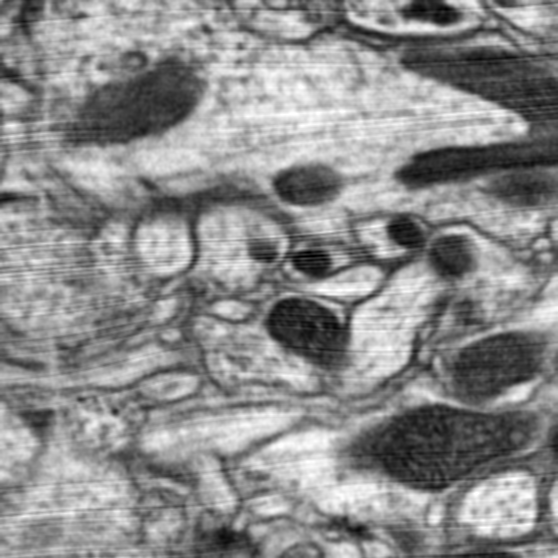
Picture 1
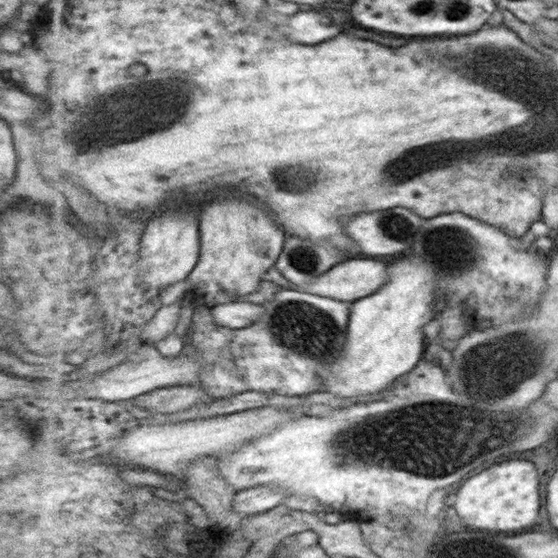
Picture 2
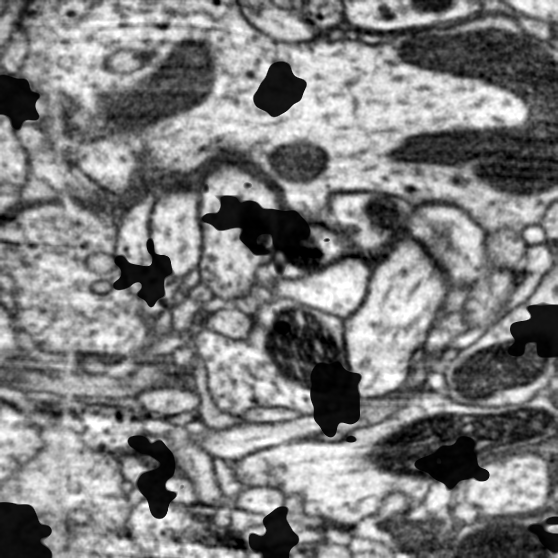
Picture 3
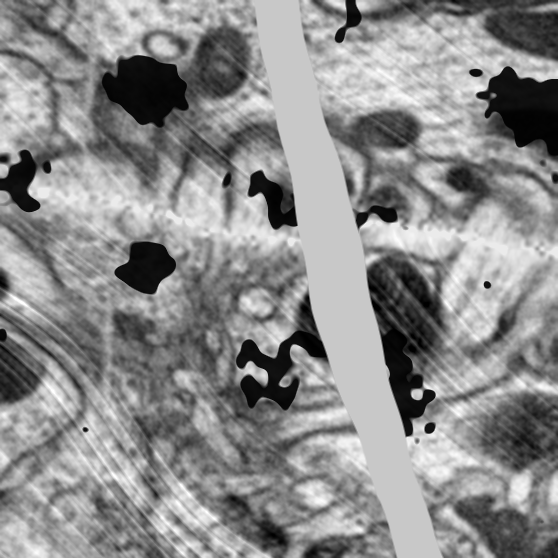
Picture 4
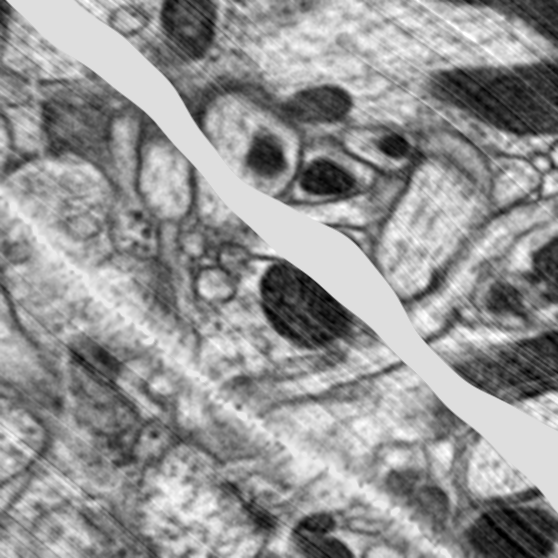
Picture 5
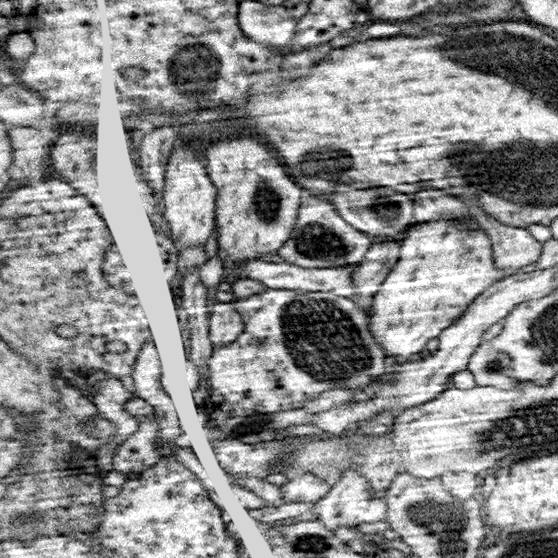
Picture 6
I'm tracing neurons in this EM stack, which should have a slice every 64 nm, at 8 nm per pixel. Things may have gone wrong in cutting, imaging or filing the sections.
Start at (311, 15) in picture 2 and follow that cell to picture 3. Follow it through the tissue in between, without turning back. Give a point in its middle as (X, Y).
(260, 9)

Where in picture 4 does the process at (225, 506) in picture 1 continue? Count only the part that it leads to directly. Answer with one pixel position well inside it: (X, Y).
(206, 424)

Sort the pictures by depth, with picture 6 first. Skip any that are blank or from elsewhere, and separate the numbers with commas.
6, 5, 4, 3, 1, 2

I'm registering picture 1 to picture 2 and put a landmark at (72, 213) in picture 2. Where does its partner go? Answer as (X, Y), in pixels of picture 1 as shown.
(56, 211)

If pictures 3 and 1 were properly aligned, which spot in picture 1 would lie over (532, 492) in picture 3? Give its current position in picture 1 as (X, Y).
(522, 516)

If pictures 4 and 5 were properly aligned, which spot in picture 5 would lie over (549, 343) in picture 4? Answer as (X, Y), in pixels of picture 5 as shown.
(479, 294)

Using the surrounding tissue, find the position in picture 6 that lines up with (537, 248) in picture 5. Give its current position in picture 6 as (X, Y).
(532, 316)

